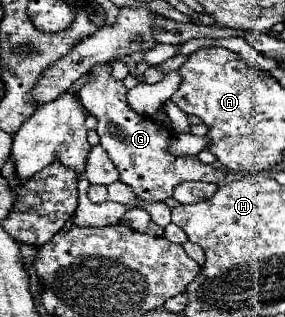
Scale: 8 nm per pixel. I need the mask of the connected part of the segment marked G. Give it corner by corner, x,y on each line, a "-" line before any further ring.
105,62
89,70
89,82
79,90
79,98
87,112
99,120
97,134
101,138
101,146
107,150
111,162
119,170
119,180
133,190
137,200
163,202
173,196
175,186
187,180
203,180
213,184
225,180
225,170
203,164
197,156
171,154
169,142
173,134
159,128
153,118
143,118
141,114
133,112
125,100
125,92
125,84
111,76
111,62

